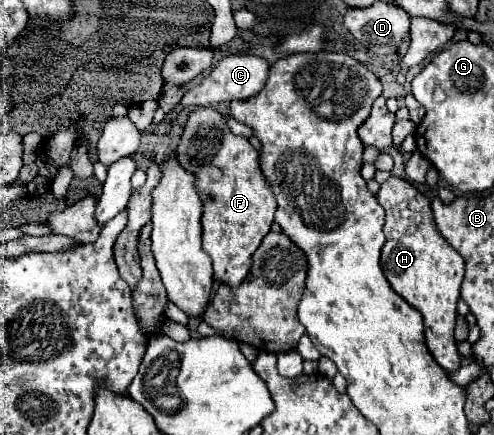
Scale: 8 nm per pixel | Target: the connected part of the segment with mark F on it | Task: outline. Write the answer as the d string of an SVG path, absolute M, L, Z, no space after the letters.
M199 107L193 111L183 127L181 143L179 143L181 163L185 163L195 175L197 175L197 189L201 191L201 199L205 199L203 207L203 251L211 255L213 261L213 281L221 285L229 285L231 289L239 287L245 275L249 273L253 265L253 253L257 251L263 237L269 233L273 215L277 209L277 203L273 199L273 193L269 191L265 177L261 175L259 167L259 153L251 147L251 143L245 137L233 135L225 127L225 117L219 111L213 111L211 107Z

